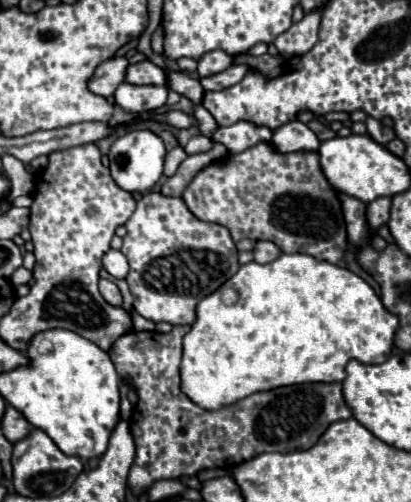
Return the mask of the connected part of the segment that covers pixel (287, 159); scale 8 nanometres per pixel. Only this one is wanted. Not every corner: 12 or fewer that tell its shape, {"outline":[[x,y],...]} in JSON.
{"outline":[[259,143],[181,197],[233,241],[337,263],[339,191],[317,151]]}

